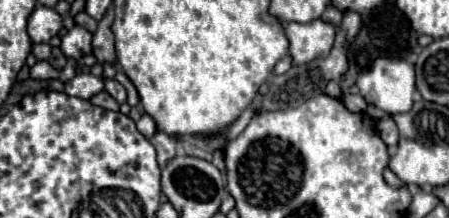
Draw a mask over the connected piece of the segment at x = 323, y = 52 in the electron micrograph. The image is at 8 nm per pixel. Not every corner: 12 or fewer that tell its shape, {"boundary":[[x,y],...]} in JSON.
{"boundary":[[317,19],[287,23],[293,65],[327,57],[335,27]]}

